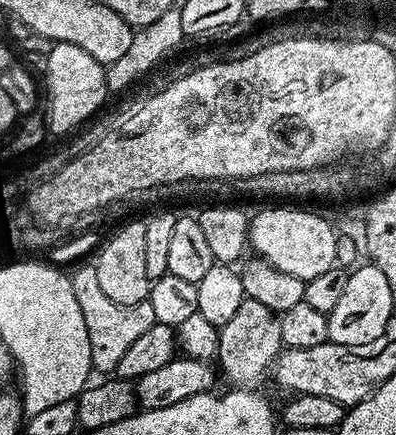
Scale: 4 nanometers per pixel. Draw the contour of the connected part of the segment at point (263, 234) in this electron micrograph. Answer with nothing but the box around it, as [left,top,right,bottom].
[249,204,337,282]

